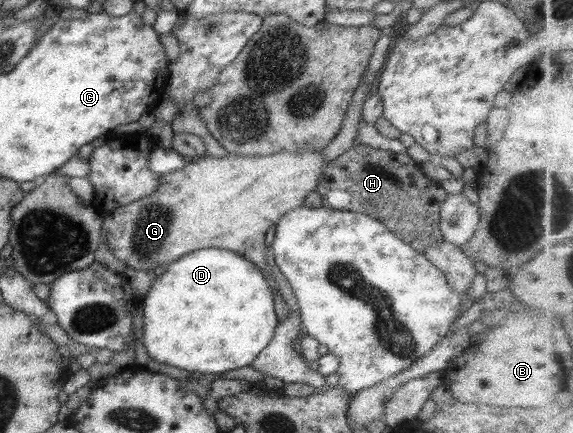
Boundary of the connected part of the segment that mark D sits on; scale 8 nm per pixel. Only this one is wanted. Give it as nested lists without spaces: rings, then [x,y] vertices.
[[[208,247],[182,255],[177,261],[166,265],[166,270],[161,276],[153,280],[144,300],[140,302],[143,316],[142,343],[147,355],[160,364],[177,367],[177,369],[181,369],[188,373],[195,373],[195,376],[203,376],[205,380],[221,375],[229,370],[249,366],[254,361],[255,357],[267,347],[269,341],[273,338],[273,333],[278,324],[275,311],[273,310],[273,293],[271,292],[271,286],[272,284],[268,276],[262,273],[254,263],[239,257],[239,255],[232,251],[217,247]]]

